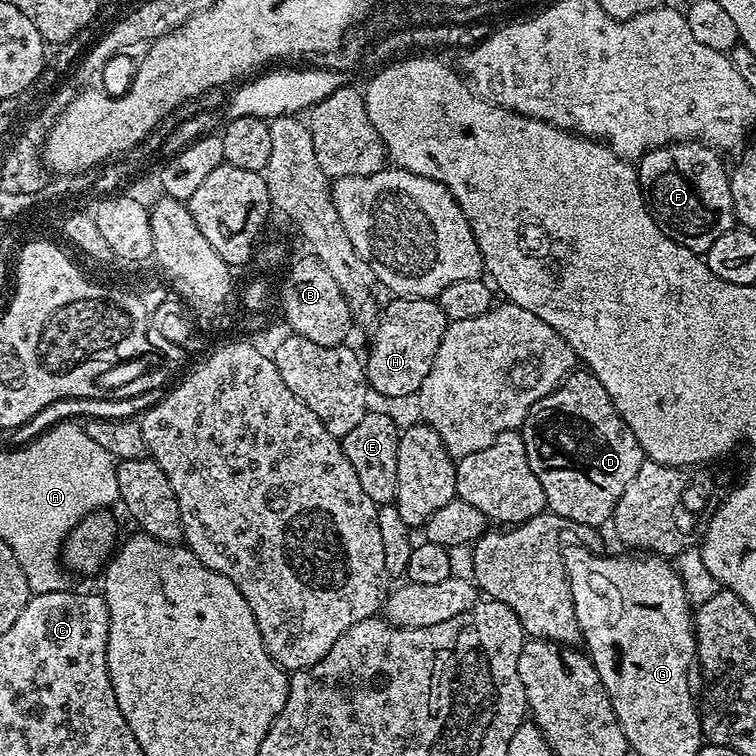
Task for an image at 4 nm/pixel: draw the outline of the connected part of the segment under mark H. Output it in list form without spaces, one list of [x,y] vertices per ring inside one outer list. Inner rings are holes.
[[[392,298],[389,304],[383,305],[382,311],[375,321],[376,333],[372,336],[372,345],[366,352],[366,375],[369,389],[380,396],[389,396],[392,400],[400,400],[403,396],[415,397],[420,391],[422,382],[426,382],[426,374],[430,374],[430,366],[434,366],[434,358],[438,354],[438,346],[446,334],[450,323],[448,315],[440,309],[439,303],[432,298]]]

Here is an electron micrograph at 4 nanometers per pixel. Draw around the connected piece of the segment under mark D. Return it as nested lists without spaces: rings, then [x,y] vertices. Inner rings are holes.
[[[587,370],[569,372],[567,378],[554,391],[546,394],[546,398],[539,400],[528,411],[528,417],[526,417],[522,425],[522,435],[526,446],[526,458],[530,458],[530,470],[534,470],[534,474],[538,474],[538,482],[542,482],[544,503],[547,511],[558,514],[567,520],[573,520],[576,524],[607,525],[611,521],[613,514],[616,513],[618,498],[622,498],[622,490],[626,490],[626,486],[630,486],[630,478],[634,478],[634,474],[638,474],[638,466],[642,466],[642,462],[646,458],[638,438],[634,438],[634,430],[630,430],[630,426],[626,426],[626,422],[620,417],[614,402],[610,398],[610,394],[606,394],[606,386],[602,386],[602,382],[598,382],[598,378],[594,378],[591,372]]]

